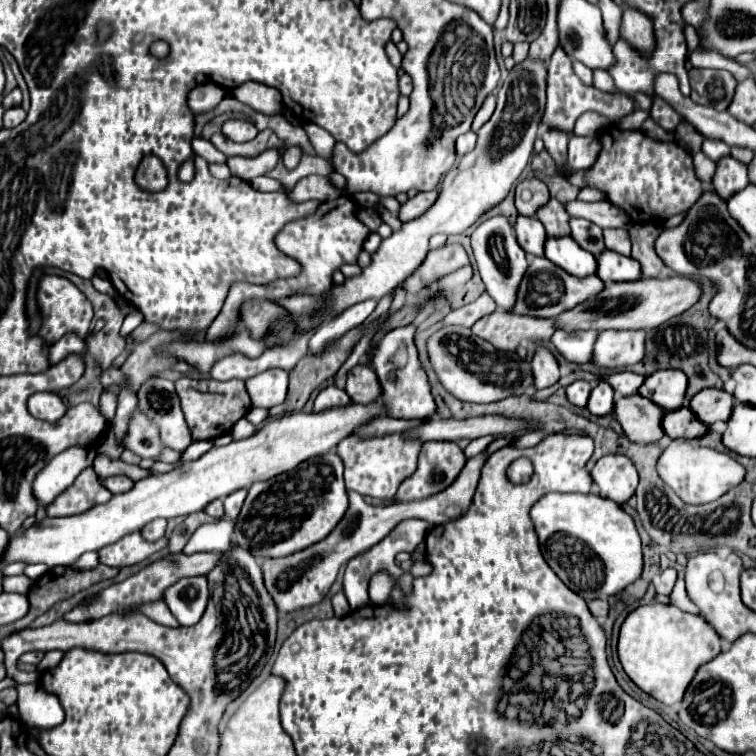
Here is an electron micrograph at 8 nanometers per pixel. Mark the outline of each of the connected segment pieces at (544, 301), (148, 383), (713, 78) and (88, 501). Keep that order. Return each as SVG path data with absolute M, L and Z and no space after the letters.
M534 257L518 291L518 301L514 307L514 313L520 315L532 315L532 317L556 317L564 311L574 309L576 305L584 303L586 299L598 295L604 289L604 283L596 275L588 277L574 277L566 273L564 269L550 263L546 257Z
M162 377L146 379L138 389L138 407L148 417L156 419L166 447L184 453L194 443L188 425L184 423L184 413L180 411L180 401L172 381Z
M690 69L690 85L692 85L692 101L698 105L712 107L716 111L726 111L732 103L736 79L728 71L716 69Z
M88 467L88 471L84 471L84 475L80 475L80 479L76 479L76 483L68 491L64 491L64 495L56 499L56 503L52 503L52 507L48 507L46 515L48 517L78 515L92 509L94 505L110 501L110 497L112 493L104 493L98 475L92 471L92 467Z

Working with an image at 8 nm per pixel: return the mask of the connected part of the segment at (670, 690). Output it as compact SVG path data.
M650 603L634 609L618 639L618 657L626 675L648 695L664 705L680 703L696 671L722 651L720 635L700 617L686 613L674 605Z

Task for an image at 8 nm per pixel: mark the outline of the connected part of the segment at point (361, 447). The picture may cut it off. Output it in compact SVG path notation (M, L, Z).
M354 433L346 437L336 447L336 453L344 461L346 489L376 499L393 499L402 481L408 479L416 470L420 449L422 441L412 437L406 439L404 433L390 433L384 437L366 437L366 439Z

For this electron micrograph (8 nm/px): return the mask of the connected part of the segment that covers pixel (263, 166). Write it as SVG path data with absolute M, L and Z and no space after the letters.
M268 149L256 159L246 159L246 157L233 156L227 159L227 165L230 167L231 174L244 181L263 176L272 171L278 163L278 151Z

